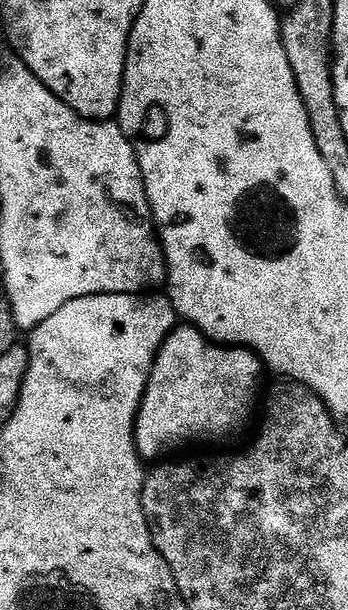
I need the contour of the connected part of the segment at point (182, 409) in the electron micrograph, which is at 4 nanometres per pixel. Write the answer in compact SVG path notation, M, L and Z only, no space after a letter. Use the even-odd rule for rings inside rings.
M177 325L156 353L156 363L152 365L146 392L136 411L136 451L141 459L163 459L171 455L168 454L171 450L176 450L187 442L224 442L227 438L234 437L252 418L252 405L255 402L257 405L261 393L260 370L262 371L261 360L253 350L209 342L207 336L196 327Z

